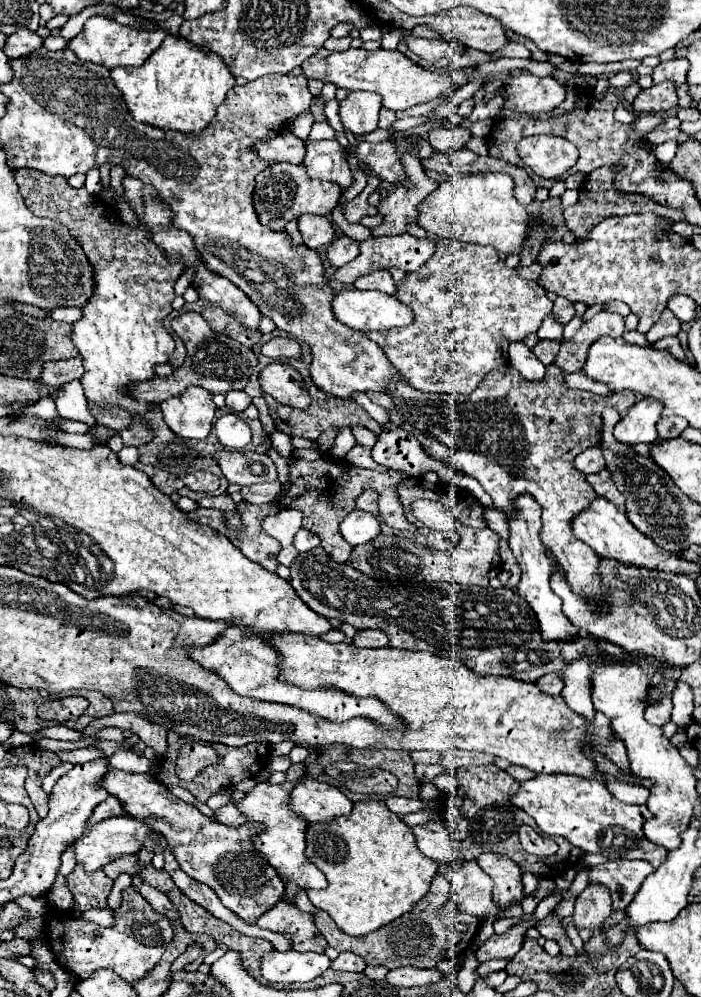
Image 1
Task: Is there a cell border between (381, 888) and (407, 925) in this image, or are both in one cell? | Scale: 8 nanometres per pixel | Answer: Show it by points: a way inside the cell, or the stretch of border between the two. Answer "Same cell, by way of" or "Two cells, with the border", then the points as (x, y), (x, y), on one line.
Two cells, with the border (366, 935), (393, 922), (396, 918), (401, 918), (402, 914), (408, 913), (413, 908), (413, 905), (428, 893), (430, 888)

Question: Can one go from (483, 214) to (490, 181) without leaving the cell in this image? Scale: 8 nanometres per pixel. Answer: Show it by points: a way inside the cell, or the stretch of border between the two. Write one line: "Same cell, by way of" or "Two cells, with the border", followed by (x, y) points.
Same cell, by way of (488, 198)

